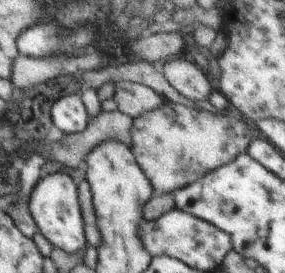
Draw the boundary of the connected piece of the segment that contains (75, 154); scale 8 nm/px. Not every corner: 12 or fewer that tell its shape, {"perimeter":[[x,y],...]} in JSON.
{"perimeter":[[103,111],[64,140],[26,142],[18,152],[40,154],[68,168],[82,166],[102,140],[130,145],[133,118]]}

